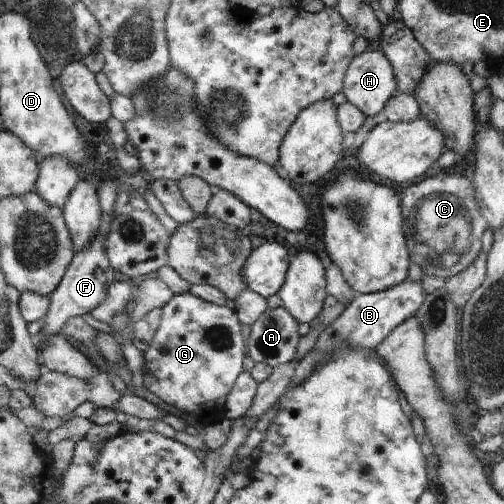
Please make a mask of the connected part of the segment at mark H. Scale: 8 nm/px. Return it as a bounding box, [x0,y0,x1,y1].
[342,48,397,116]

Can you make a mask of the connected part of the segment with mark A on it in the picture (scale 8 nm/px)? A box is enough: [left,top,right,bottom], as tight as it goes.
[247,306,299,367]

